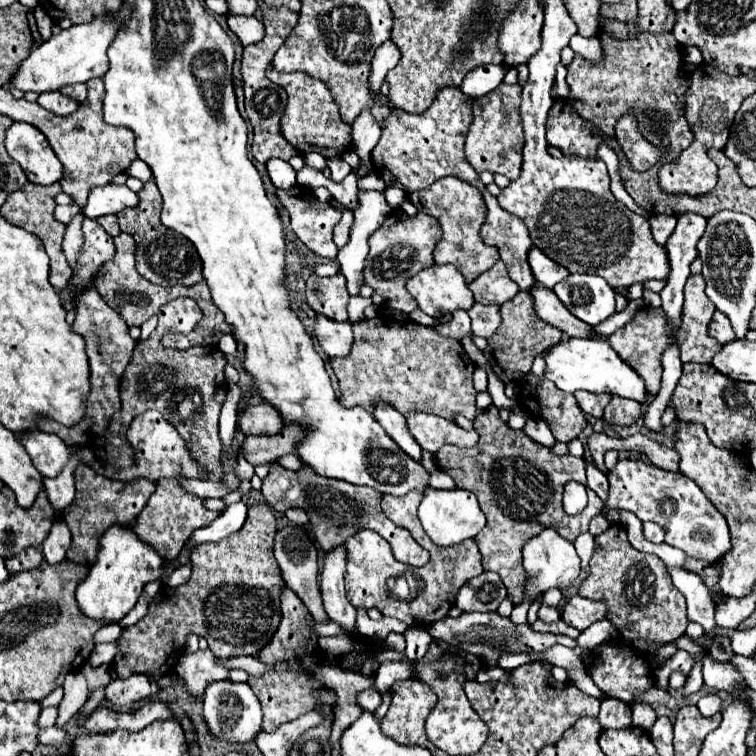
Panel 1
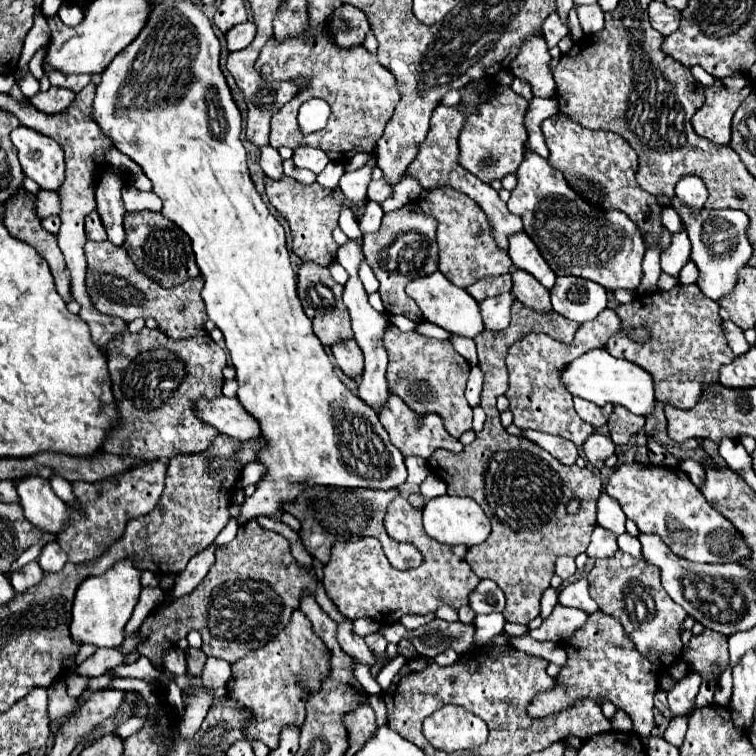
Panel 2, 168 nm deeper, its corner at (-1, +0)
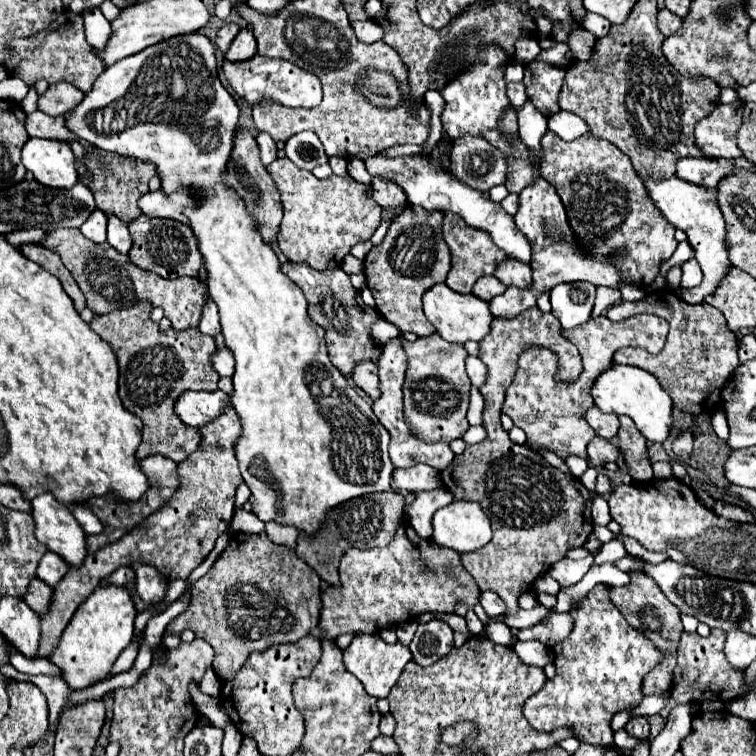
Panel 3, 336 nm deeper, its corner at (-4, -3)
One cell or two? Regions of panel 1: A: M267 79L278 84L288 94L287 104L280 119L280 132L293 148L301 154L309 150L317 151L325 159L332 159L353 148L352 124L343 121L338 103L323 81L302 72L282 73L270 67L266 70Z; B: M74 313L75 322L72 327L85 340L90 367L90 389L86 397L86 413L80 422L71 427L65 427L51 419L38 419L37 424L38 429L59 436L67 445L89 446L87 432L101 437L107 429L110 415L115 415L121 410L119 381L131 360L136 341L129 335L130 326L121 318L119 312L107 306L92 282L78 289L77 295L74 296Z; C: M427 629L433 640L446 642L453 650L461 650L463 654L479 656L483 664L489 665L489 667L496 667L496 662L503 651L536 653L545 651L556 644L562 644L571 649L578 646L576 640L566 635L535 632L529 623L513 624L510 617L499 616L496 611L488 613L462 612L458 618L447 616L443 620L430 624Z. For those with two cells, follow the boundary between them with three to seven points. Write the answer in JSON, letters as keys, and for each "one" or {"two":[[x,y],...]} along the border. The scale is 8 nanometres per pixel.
{"A":"one","B":"one","C":"one"}

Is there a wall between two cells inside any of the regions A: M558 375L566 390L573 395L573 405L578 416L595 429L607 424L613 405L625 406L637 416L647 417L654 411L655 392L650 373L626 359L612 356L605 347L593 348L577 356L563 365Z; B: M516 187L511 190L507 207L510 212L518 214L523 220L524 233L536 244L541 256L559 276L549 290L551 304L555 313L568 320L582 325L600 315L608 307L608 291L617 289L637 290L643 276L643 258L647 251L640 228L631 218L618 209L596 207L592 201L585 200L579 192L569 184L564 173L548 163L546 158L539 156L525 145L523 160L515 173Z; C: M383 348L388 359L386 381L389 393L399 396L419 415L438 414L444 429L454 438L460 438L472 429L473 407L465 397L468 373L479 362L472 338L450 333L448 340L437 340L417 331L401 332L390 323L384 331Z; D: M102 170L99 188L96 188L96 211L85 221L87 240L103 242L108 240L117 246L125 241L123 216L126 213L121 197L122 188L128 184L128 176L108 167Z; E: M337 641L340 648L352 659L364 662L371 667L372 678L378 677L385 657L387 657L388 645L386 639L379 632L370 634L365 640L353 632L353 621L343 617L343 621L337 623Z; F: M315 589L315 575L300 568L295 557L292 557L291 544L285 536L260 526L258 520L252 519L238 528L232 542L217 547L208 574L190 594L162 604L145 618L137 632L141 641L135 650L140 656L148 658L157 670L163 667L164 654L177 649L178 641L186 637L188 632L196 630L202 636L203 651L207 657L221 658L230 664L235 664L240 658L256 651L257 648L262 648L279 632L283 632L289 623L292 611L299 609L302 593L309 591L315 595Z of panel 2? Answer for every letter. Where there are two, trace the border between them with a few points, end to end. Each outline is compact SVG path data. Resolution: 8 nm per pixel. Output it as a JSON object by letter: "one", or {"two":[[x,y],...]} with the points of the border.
{"A":{"two":[[573,396],[579,395],[598,405],[607,402],[613,404]]},"B":{"two":[[559,276],[567,274],[577,275],[586,279],[592,279],[609,289]]},"C":{"two":[[448,339],[451,345],[471,366]]},"D":{"two":[[96,210],[106,232],[107,239]]},"E":{"two":[[366,640],[366,644],[374,657],[372,666]]},"F":"one"}

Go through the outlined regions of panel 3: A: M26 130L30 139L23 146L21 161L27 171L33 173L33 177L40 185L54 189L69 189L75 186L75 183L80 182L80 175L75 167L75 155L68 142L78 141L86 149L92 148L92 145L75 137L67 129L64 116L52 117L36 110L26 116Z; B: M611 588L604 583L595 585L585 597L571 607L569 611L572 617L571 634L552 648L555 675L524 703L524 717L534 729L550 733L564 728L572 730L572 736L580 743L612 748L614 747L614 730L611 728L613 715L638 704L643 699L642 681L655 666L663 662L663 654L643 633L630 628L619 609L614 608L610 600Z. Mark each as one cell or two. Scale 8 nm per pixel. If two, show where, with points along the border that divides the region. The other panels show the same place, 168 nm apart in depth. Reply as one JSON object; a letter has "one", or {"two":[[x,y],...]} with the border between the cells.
{"A":{"two":[[30,138],[51,136],[67,142]]},"B":"one"}

